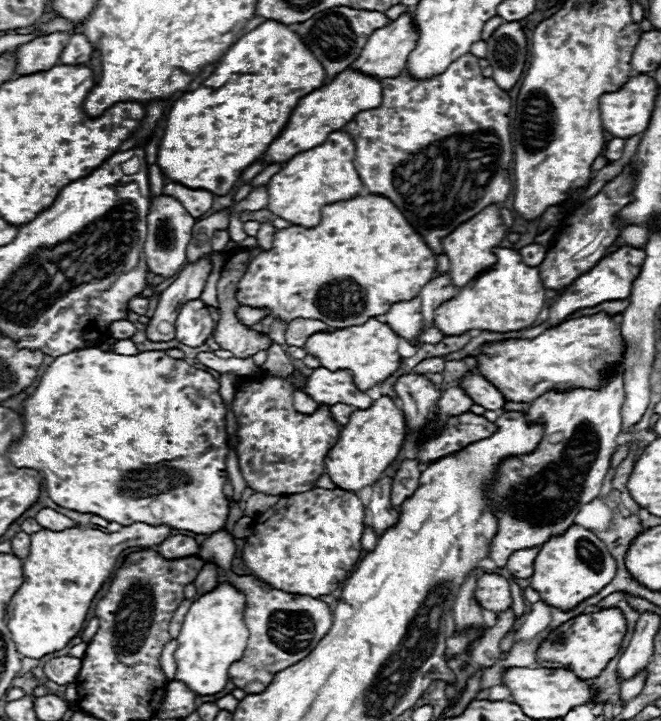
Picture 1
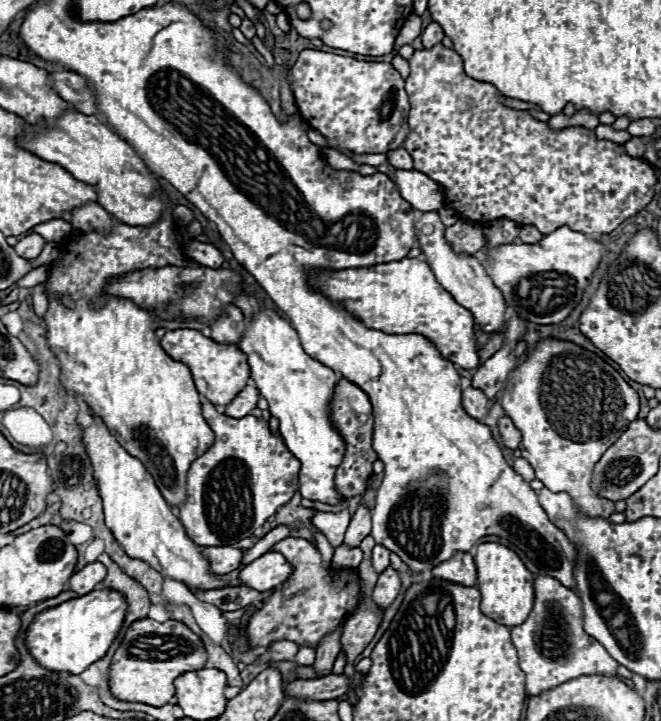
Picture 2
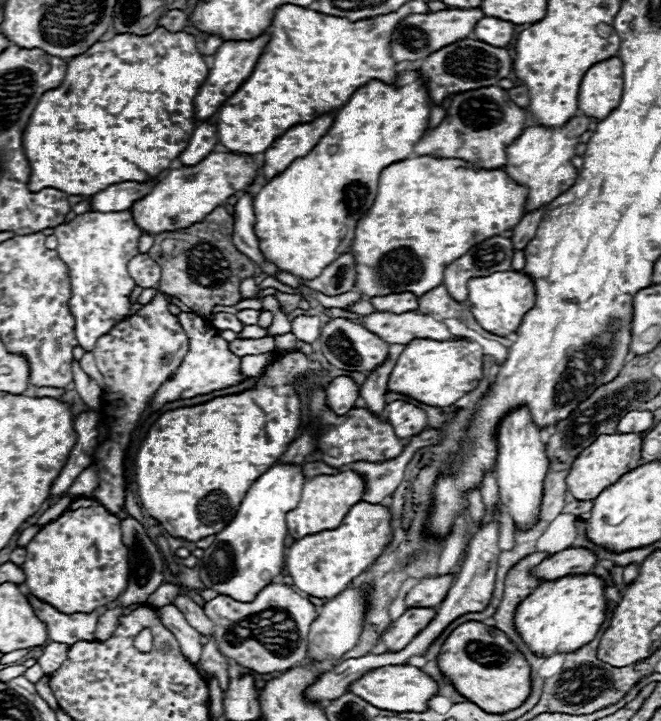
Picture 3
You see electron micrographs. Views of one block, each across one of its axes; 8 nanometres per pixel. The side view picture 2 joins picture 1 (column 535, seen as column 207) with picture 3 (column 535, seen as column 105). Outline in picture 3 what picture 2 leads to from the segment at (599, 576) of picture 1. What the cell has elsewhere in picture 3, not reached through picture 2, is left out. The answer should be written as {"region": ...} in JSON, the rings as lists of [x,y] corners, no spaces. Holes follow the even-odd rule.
{"region":[[[518,408],[510,410],[500,422],[496,430],[496,442],[498,442],[498,456],[496,456],[496,480],[500,488],[500,502],[510,510],[512,520],[526,528],[534,524],[540,498],[542,498],[542,484],[548,472],[548,456],[546,446],[540,440],[540,432],[536,424],[532,422],[530,410]]]}

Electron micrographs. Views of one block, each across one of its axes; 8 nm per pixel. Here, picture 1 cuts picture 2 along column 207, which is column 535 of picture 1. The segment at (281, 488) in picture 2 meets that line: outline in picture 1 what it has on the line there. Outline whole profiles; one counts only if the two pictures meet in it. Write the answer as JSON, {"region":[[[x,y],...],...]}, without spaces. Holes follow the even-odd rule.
{"region":[[[622,372],[608,374],[598,390],[590,388],[572,388],[566,392],[550,390],[536,398],[532,406],[528,408],[528,420],[530,422],[546,422],[544,438],[538,444],[538,448],[532,454],[516,456],[504,460],[500,466],[500,476],[492,490],[492,506],[498,514],[498,534],[492,540],[492,554],[490,558],[504,566],[512,552],[522,548],[534,548],[544,544],[552,534],[564,532],[568,526],[574,524],[574,516],[578,514],[580,506],[594,500],[600,494],[602,480],[610,468],[610,458],[616,450],[614,438],[622,428],[622,404],[624,404],[624,376]]]}

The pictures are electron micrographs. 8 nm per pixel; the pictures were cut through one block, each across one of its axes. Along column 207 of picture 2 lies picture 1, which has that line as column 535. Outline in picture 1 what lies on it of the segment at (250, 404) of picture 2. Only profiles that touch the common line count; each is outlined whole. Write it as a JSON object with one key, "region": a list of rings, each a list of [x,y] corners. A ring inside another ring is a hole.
{"region":[[[596,314],[564,320],[562,324],[544,330],[536,338],[512,338],[482,344],[476,356],[478,374],[464,374],[458,380],[458,386],[472,398],[474,404],[486,410],[500,410],[506,400],[532,402],[534,398],[552,388],[556,390],[568,390],[576,386],[596,388],[598,382],[604,378],[604,374],[610,372],[622,360],[620,350],[622,350],[620,328],[614,326],[612,316]]]}

